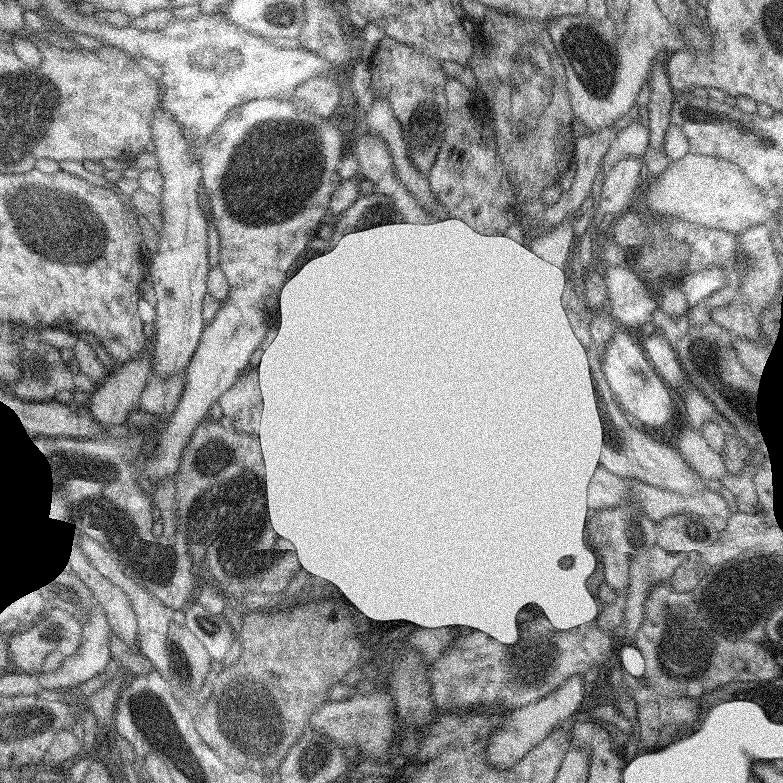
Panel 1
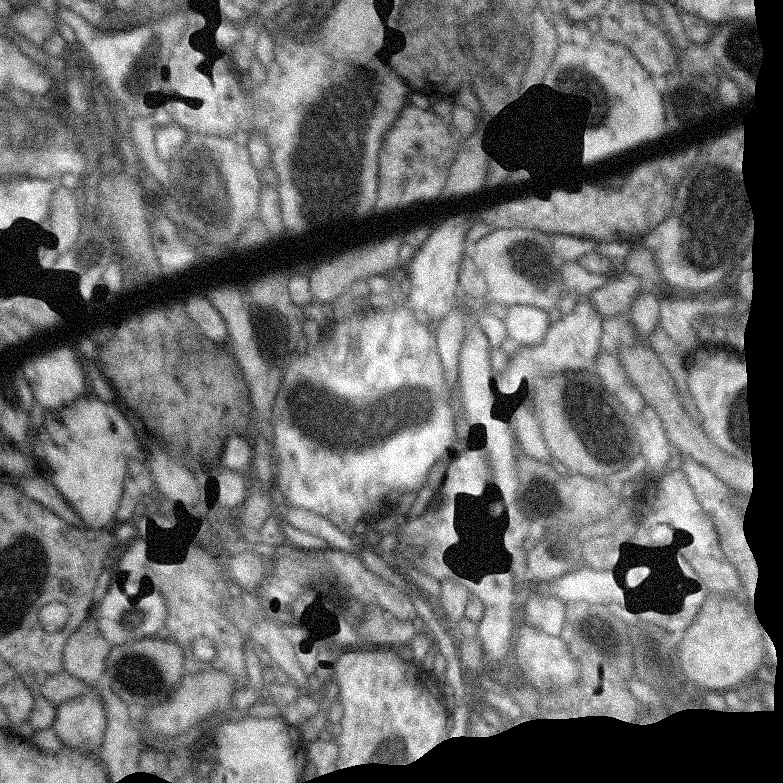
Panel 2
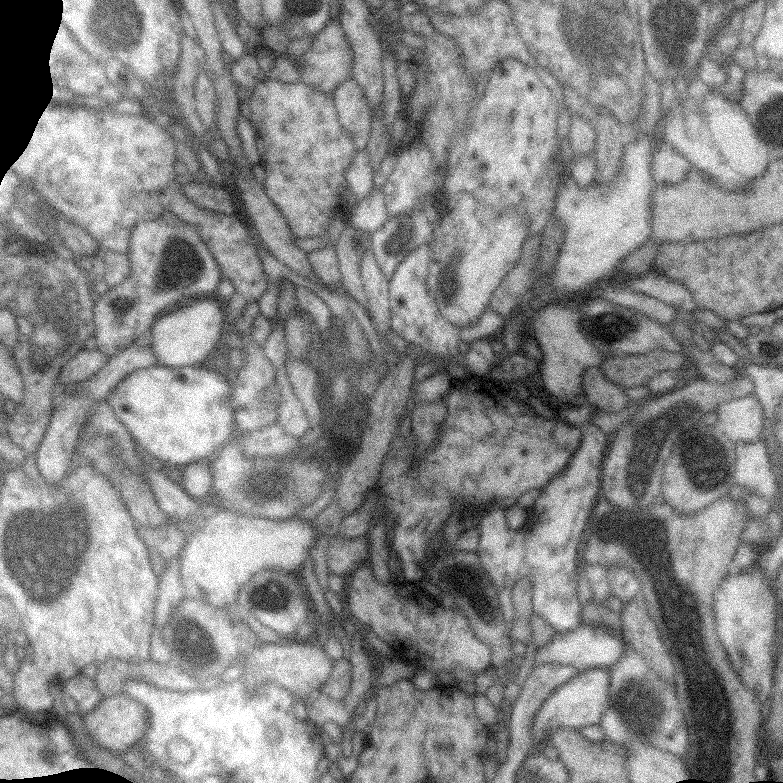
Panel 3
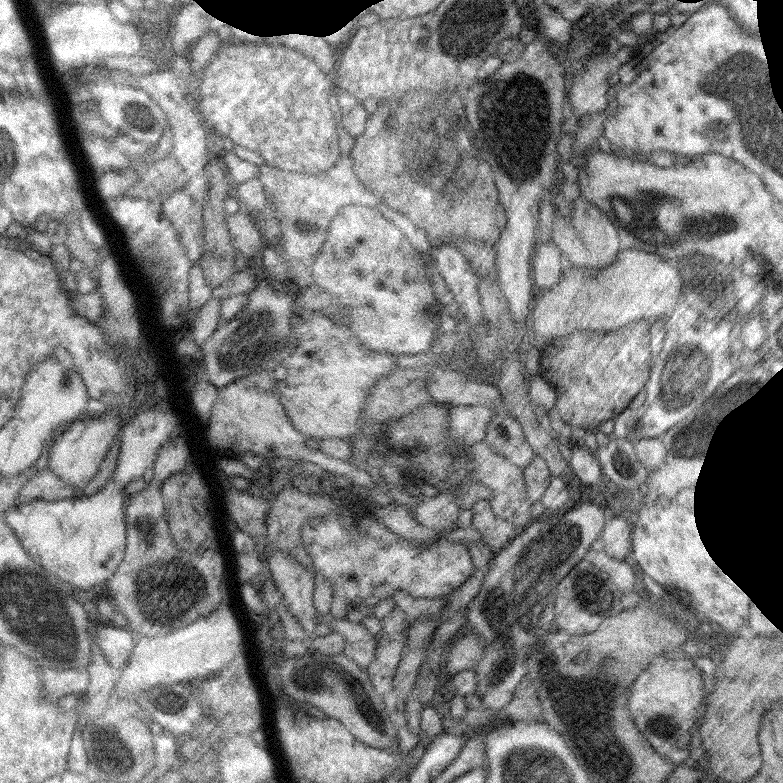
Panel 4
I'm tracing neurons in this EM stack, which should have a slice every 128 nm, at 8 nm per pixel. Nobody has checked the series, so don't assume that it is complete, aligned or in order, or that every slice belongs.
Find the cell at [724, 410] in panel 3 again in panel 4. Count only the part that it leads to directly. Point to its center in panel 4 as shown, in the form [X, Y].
[616, 536]

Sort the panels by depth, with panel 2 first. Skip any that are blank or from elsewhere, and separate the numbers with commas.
2, 3, 4, 1

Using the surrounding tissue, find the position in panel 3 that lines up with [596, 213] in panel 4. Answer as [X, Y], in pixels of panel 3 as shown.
[738, 121]

